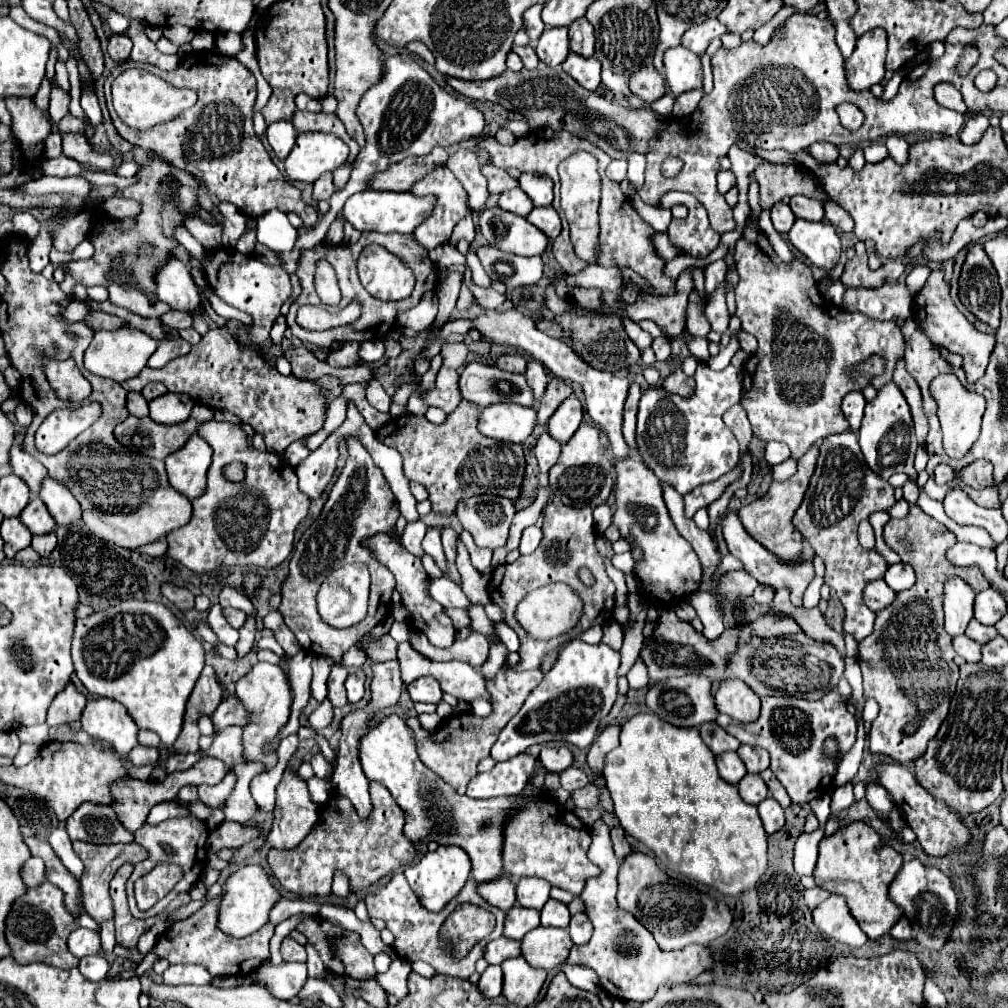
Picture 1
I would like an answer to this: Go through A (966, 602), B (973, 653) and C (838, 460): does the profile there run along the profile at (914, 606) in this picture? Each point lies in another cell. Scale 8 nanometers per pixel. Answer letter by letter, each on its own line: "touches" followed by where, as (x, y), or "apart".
A: touches (942, 596)
B: touches (952, 645)
C: touches (872, 629)

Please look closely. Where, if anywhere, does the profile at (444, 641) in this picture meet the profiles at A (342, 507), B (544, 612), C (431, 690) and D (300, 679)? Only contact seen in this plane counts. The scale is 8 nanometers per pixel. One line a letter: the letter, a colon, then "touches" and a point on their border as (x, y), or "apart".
A: touches (375, 559)
B: apart
C: apart
D: apart

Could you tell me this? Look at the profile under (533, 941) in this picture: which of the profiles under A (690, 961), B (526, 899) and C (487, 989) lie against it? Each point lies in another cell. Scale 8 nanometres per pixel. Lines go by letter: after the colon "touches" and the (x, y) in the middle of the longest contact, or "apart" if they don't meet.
A: touches (569, 952)
B: apart
C: apart

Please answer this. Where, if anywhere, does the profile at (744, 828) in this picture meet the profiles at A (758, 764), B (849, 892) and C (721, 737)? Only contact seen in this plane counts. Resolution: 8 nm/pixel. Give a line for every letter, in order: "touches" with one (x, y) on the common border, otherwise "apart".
A: apart
B: apart
C: touches (705, 743)

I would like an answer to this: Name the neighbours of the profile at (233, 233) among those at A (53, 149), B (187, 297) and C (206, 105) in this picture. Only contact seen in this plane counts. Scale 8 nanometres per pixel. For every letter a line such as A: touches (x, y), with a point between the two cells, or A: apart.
A: apart
B: apart
C: touches (234, 205)

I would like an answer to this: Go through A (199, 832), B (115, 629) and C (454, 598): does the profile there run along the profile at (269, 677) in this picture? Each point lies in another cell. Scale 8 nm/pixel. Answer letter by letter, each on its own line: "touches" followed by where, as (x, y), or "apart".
A: apart
B: apart
C: apart

